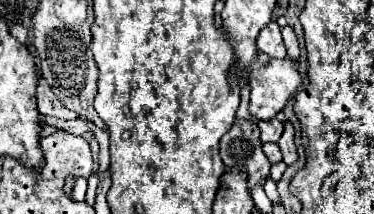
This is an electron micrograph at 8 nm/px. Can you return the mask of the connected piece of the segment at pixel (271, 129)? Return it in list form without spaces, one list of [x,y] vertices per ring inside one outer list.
[[[274,118],[274,120],[258,120],[256,124],[260,128],[260,134],[262,134],[264,142],[278,142],[280,140],[280,136],[282,136],[282,122],[278,118]]]

